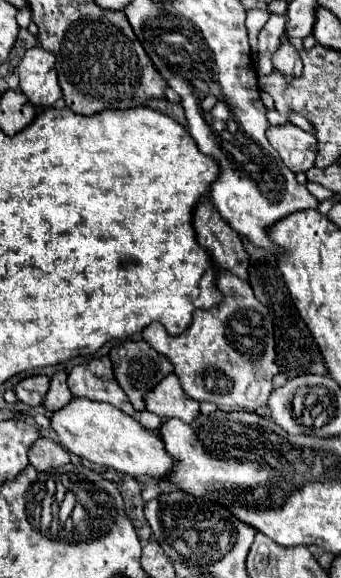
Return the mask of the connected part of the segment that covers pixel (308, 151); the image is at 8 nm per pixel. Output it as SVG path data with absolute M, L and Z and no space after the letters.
M286 124L286 126L272 126L266 136L272 148L282 156L284 164L293 172L306 172L314 166L318 144L314 134L304 132L294 124Z

